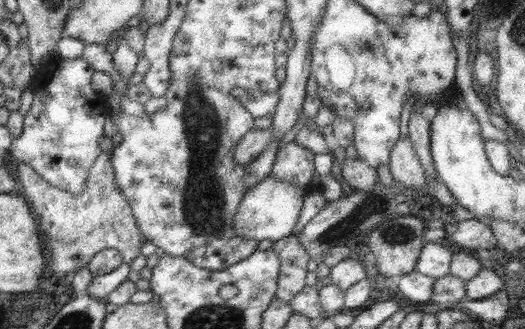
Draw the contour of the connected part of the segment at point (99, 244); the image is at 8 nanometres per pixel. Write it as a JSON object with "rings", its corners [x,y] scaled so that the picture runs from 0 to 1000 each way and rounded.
{"rings":[[[194,462],[181,483],[177,505],[170,514],[160,574],[147,590],[131,590],[114,571],[90,559],[50,492],[32,486],[32,584],[44,596],[57,626],[55,638],[67,657],[76,717],[86,723],[86,754],[93,778],[93,833],[105,845],[120,845],[137,821],[166,802],[183,769],[198,757],[217,757],[227,766],[232,796],[246,799],[267,775],[267,751],[278,726],[265,708],[257,666],[250,653],[250,632],[238,614],[229,578],[217,562],[217,529],[210,498],[210,465]]]}

